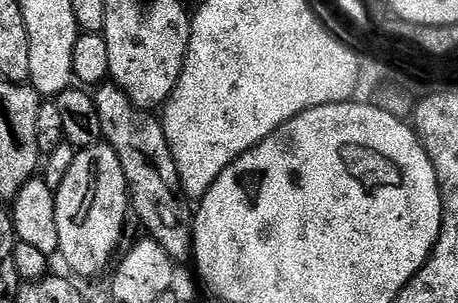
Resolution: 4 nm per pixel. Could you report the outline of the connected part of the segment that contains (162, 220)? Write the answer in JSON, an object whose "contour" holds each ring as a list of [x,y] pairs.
{"contour":[[[112,82],[100,85],[96,89],[95,99],[99,110],[99,122],[101,123],[101,134],[104,143],[113,148],[115,154],[119,154],[119,162],[123,166],[123,174],[129,183],[132,211],[135,216],[141,219],[142,226],[153,235],[150,237],[159,246],[163,246],[163,250],[167,250],[167,254],[172,260],[175,262],[188,261],[193,254],[193,218],[195,208],[194,205],[189,205],[192,204],[190,197],[179,194],[181,192],[181,175],[177,169],[175,158],[171,154],[171,146],[167,142],[164,123],[158,117],[157,120],[153,117],[156,115],[134,106],[131,98],[127,98],[125,91]]]}

